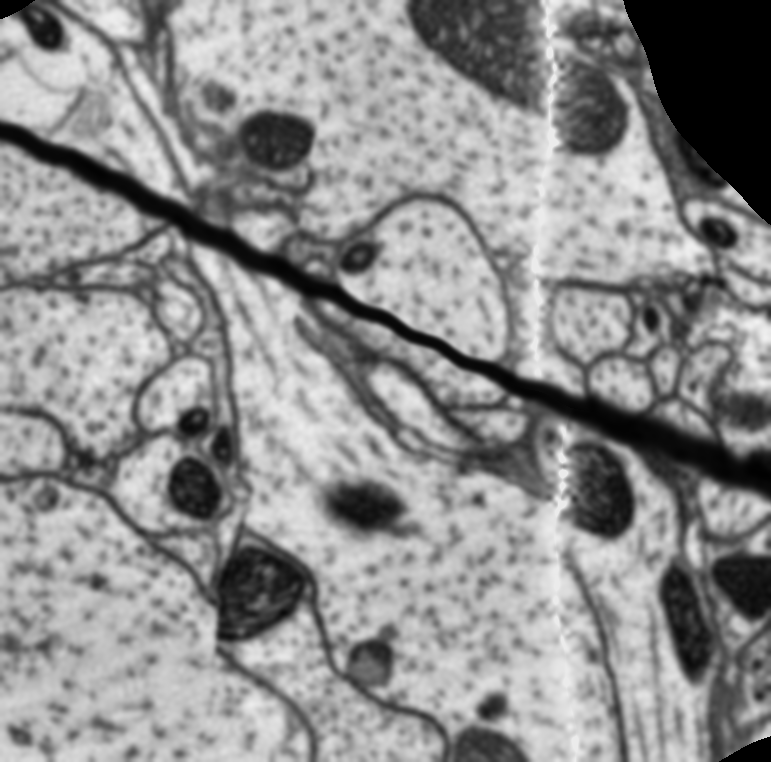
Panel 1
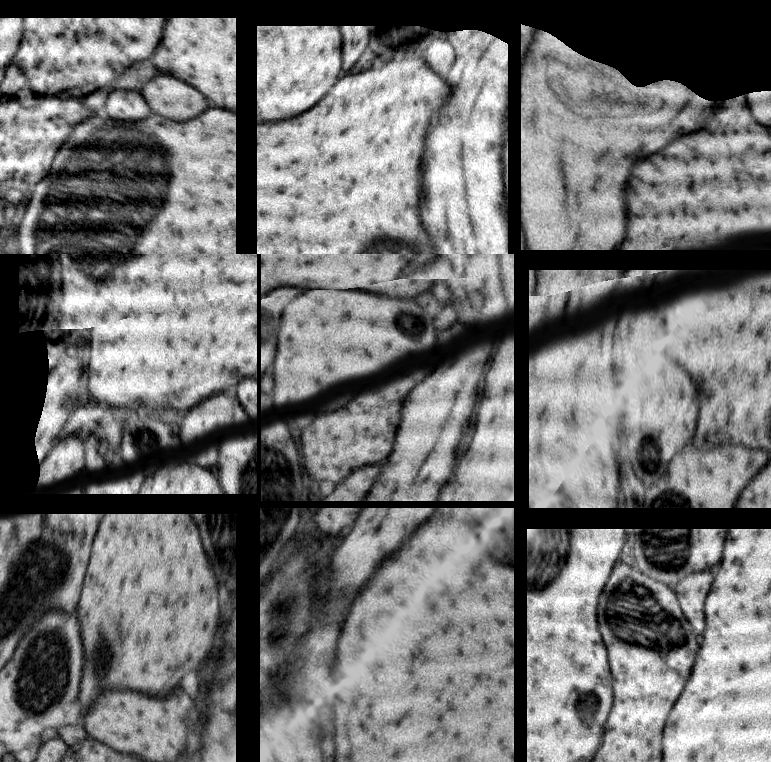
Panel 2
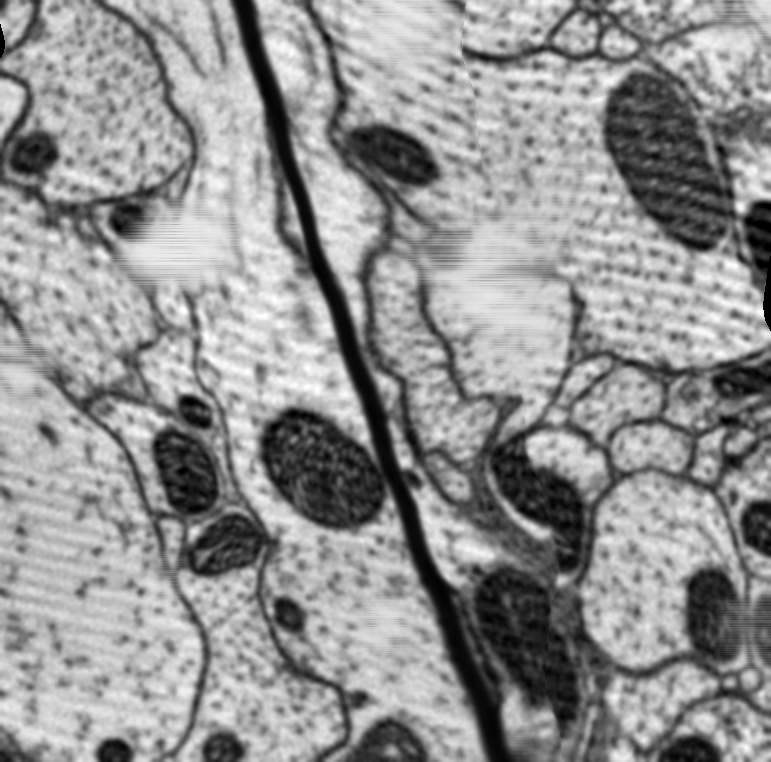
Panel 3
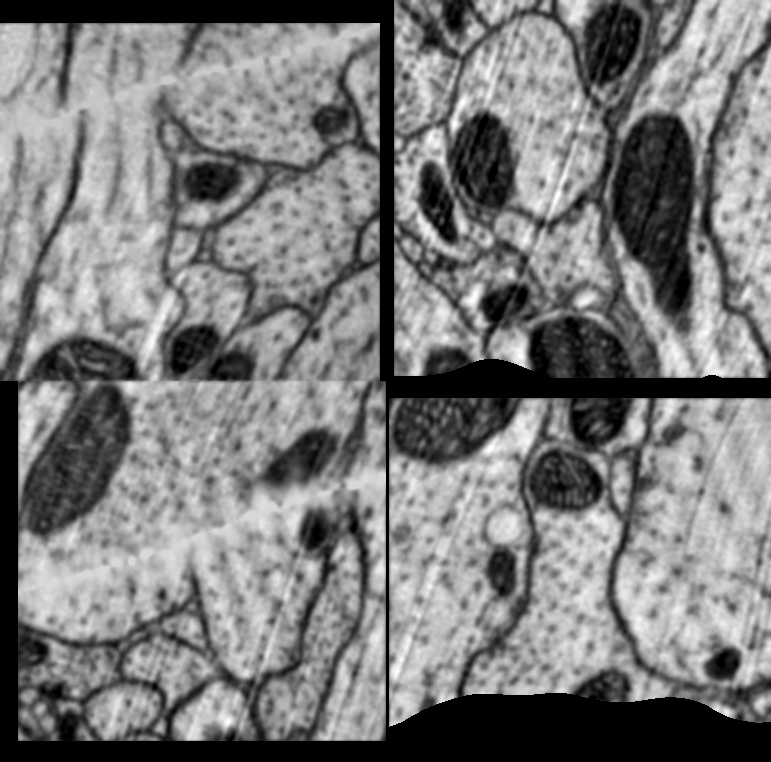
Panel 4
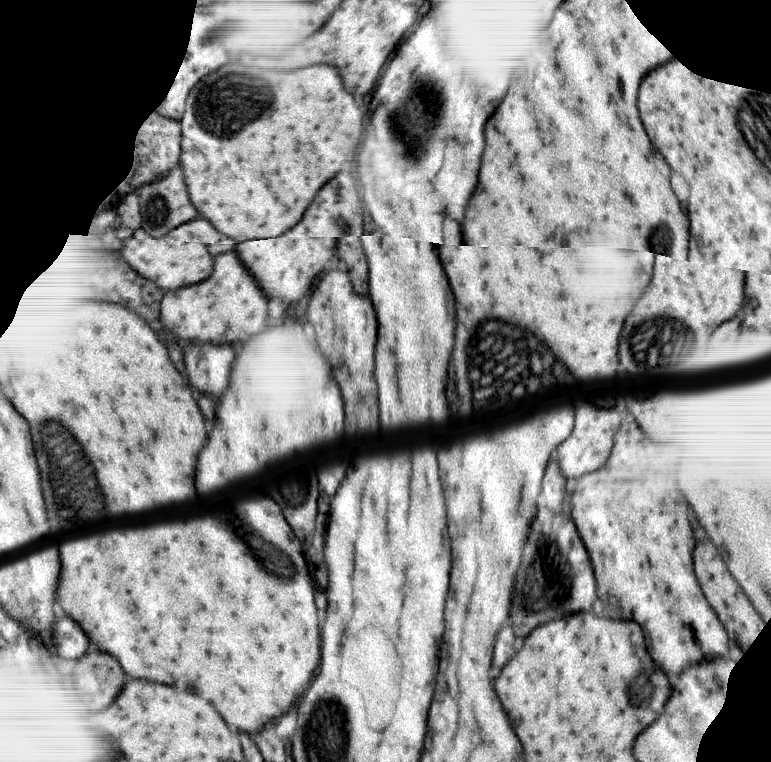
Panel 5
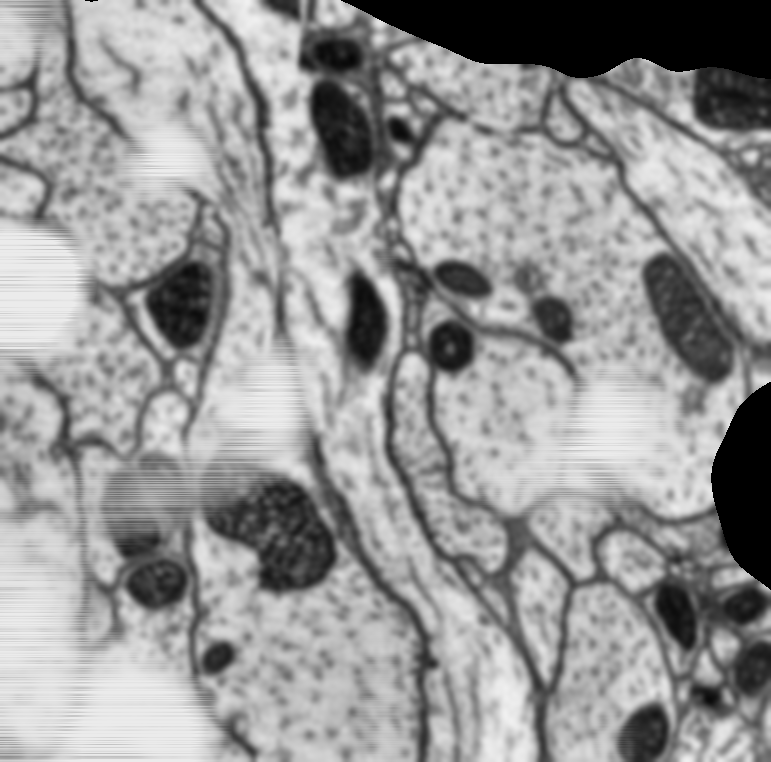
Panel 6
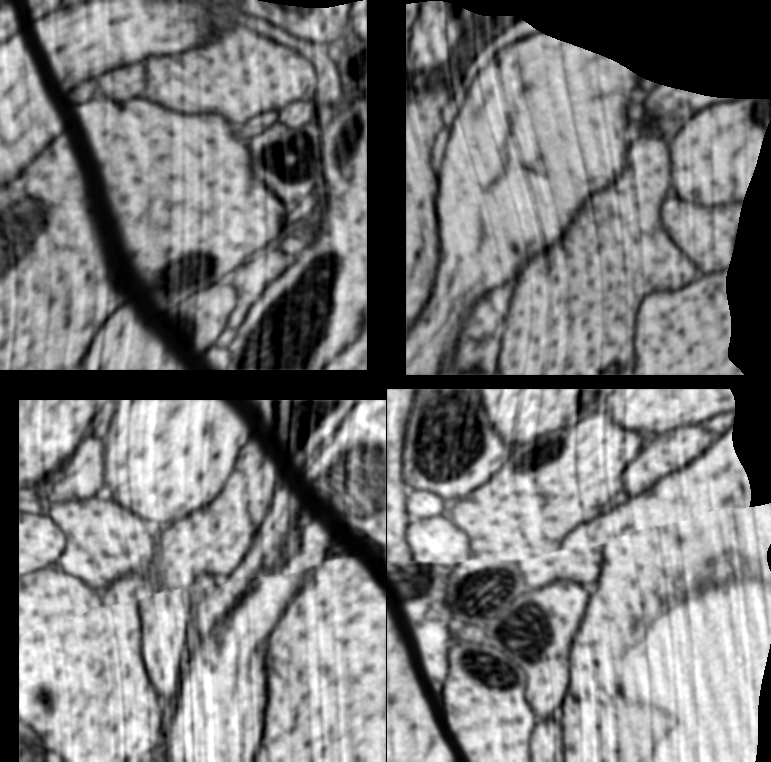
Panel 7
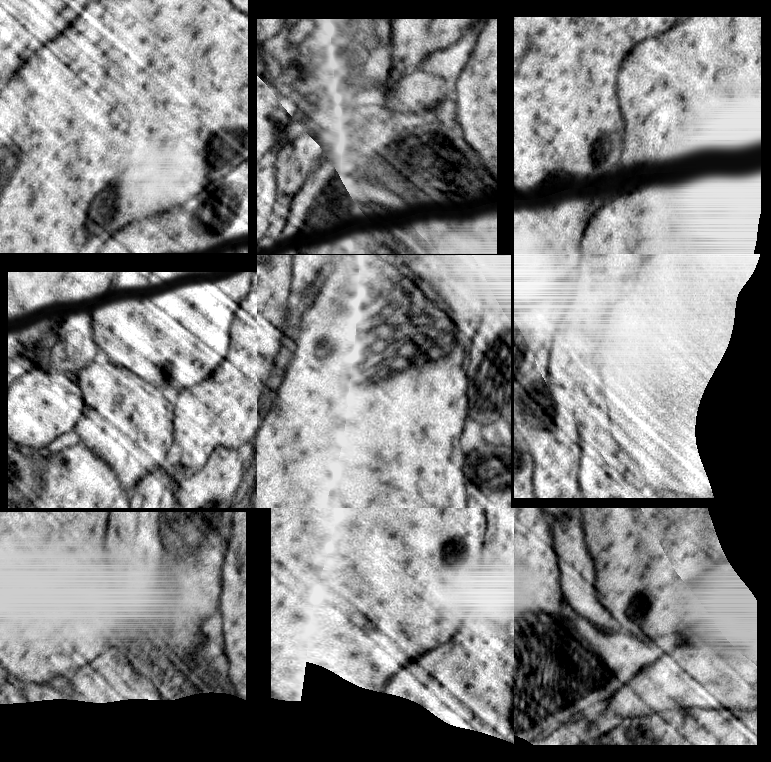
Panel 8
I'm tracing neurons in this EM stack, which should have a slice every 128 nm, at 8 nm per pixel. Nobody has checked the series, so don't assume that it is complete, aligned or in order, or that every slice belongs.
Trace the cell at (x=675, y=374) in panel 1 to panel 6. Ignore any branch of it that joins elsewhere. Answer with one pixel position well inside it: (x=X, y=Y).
(x=674, y=609)

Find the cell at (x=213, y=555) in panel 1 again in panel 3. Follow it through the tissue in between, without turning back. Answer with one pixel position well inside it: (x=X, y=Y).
(x=172, y=530)

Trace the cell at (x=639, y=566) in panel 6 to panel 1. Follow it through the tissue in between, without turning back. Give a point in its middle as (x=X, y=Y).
(x=615, y=391)

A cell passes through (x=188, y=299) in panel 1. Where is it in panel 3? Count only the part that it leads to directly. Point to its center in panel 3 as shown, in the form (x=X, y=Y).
(x=171, y=302)

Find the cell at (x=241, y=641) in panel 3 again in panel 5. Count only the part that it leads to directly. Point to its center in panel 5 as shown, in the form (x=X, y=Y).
(x=736, y=145)

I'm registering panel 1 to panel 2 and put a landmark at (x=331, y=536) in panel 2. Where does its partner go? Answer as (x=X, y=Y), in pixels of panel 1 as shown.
(x=534, y=439)

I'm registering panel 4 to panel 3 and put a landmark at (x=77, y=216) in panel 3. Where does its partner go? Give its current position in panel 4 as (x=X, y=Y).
(x=290, y=164)

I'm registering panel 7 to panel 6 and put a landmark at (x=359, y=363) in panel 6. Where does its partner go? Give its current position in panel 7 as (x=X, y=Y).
(x=269, y=357)

